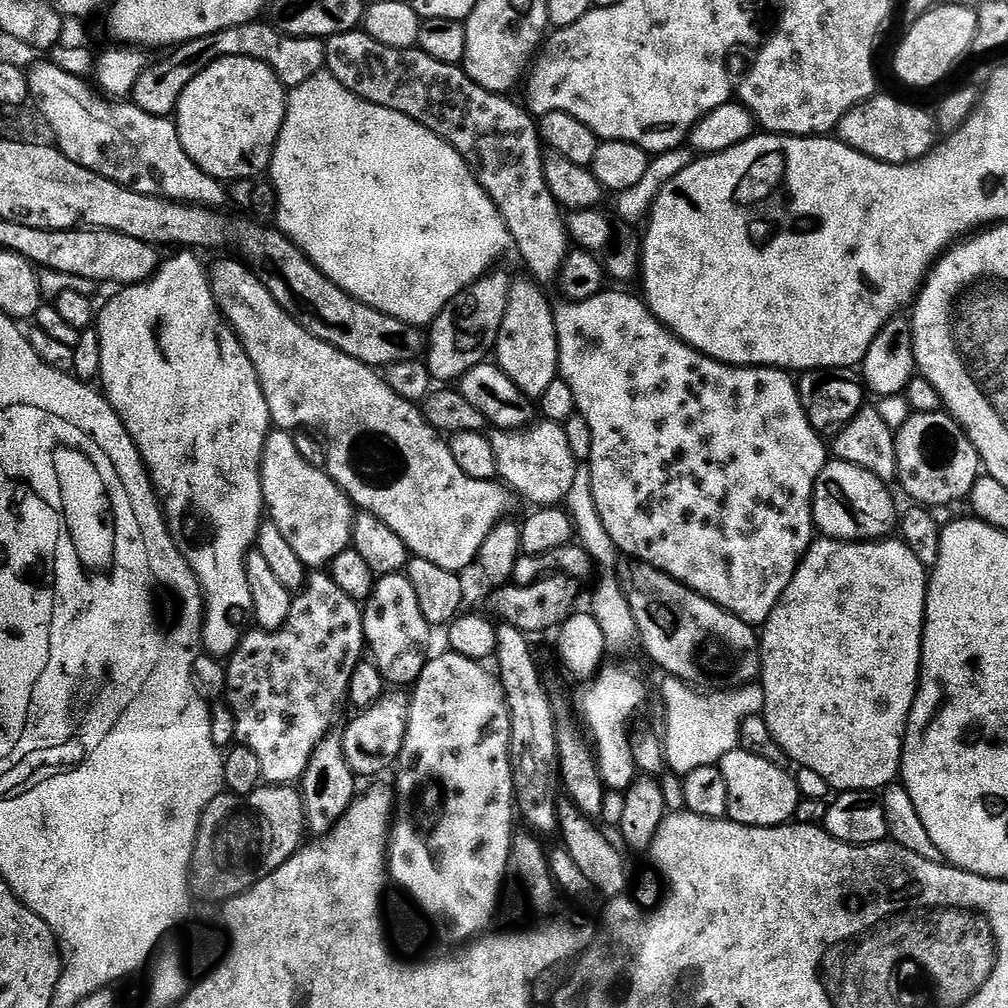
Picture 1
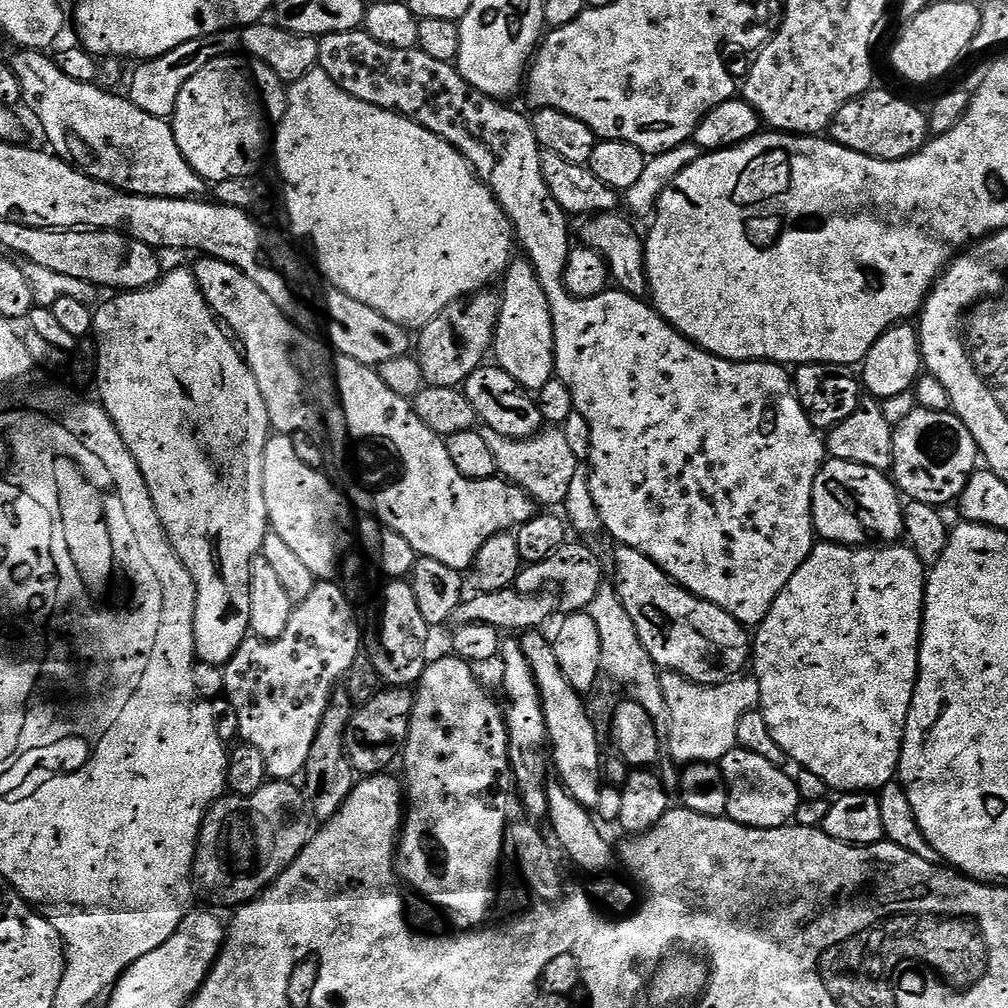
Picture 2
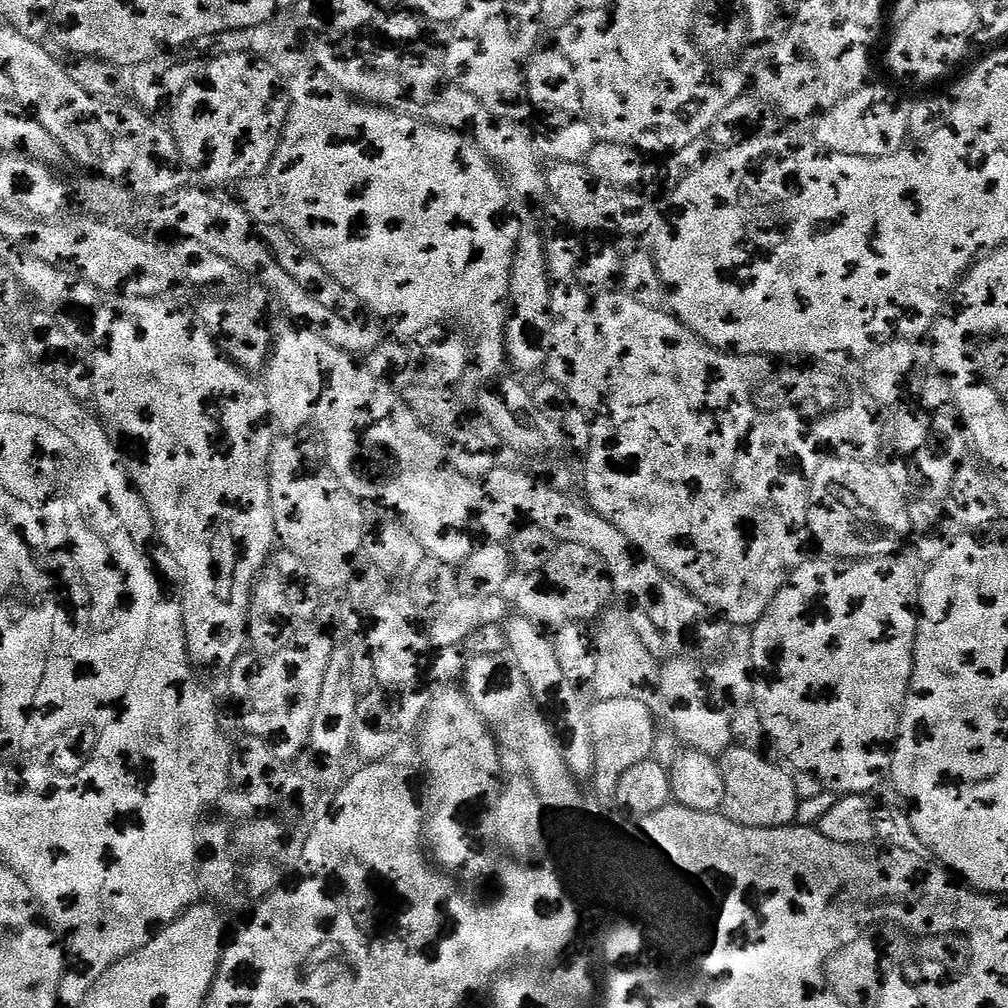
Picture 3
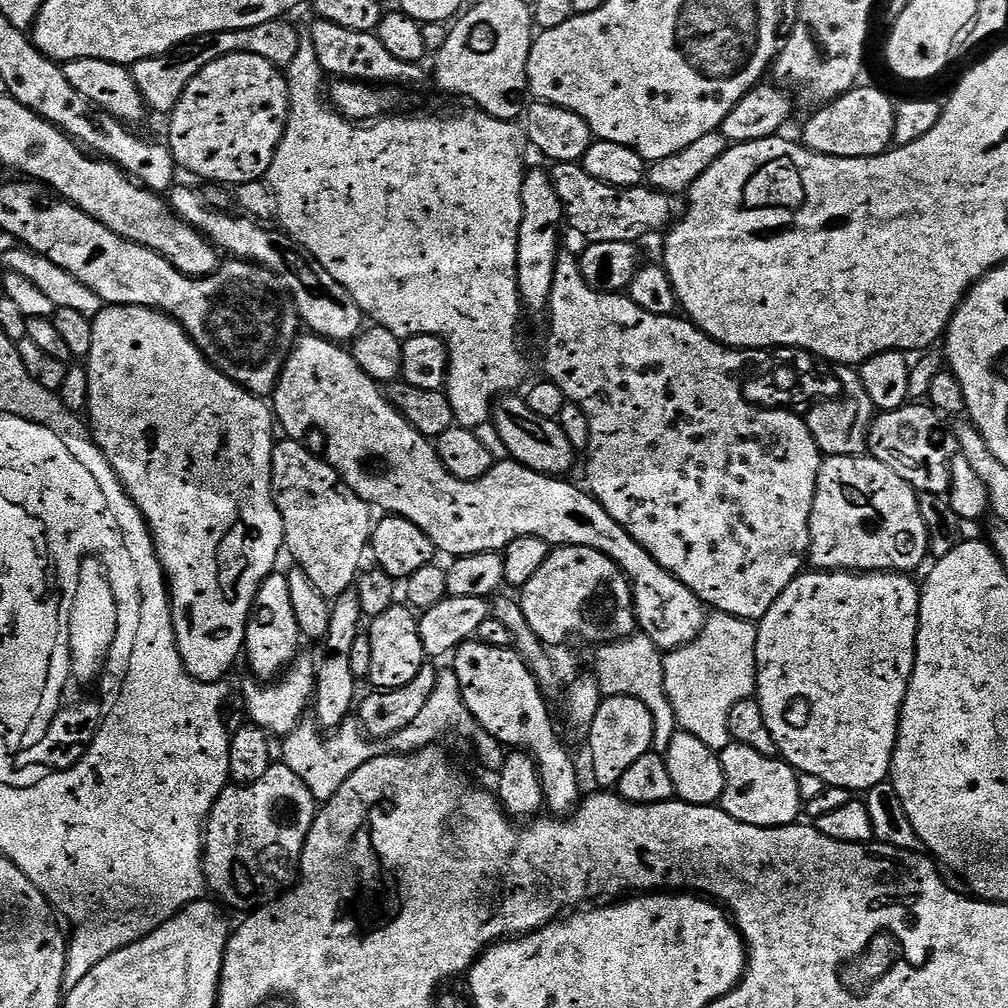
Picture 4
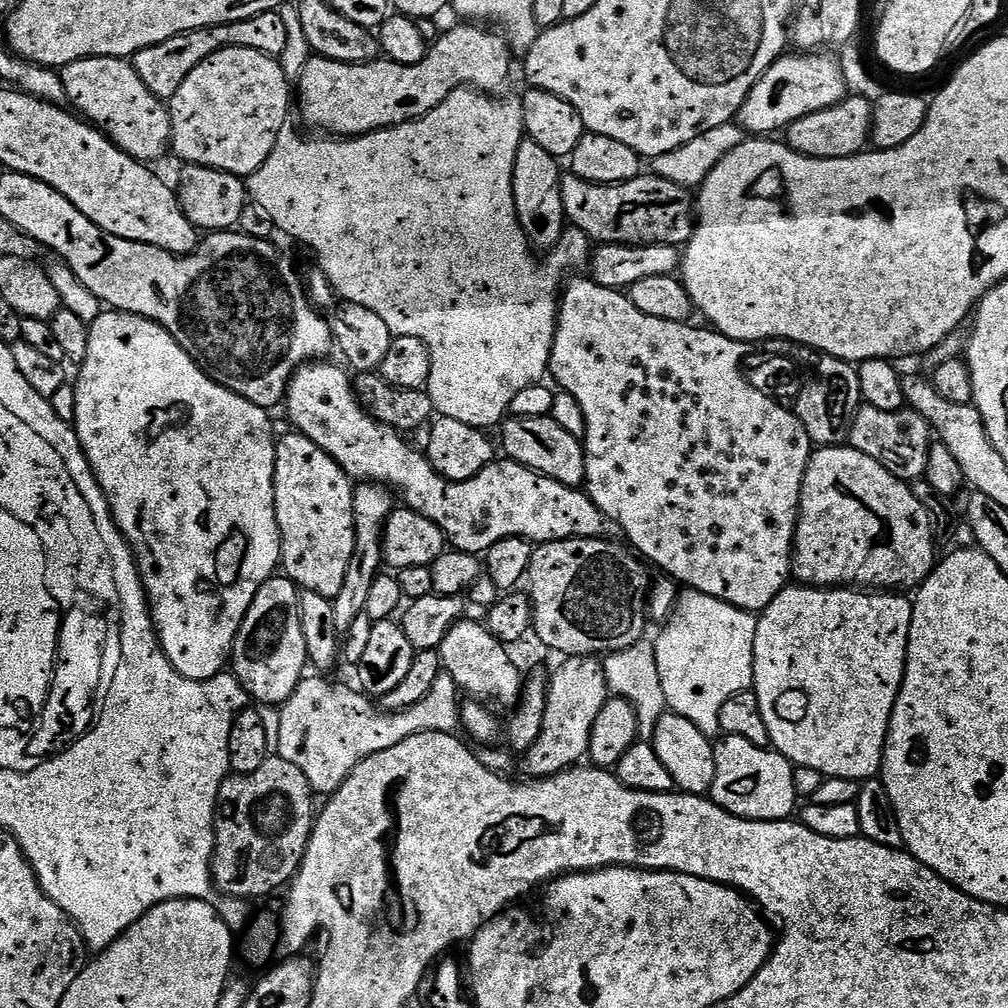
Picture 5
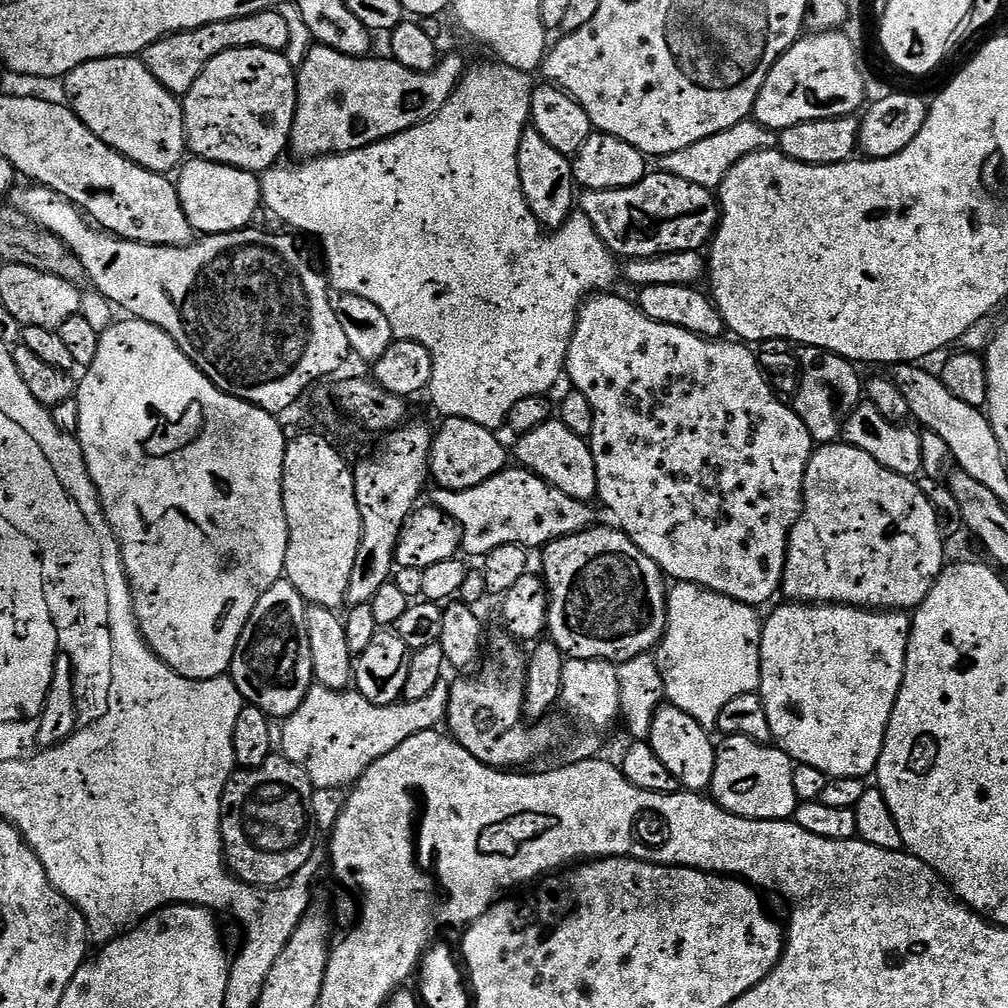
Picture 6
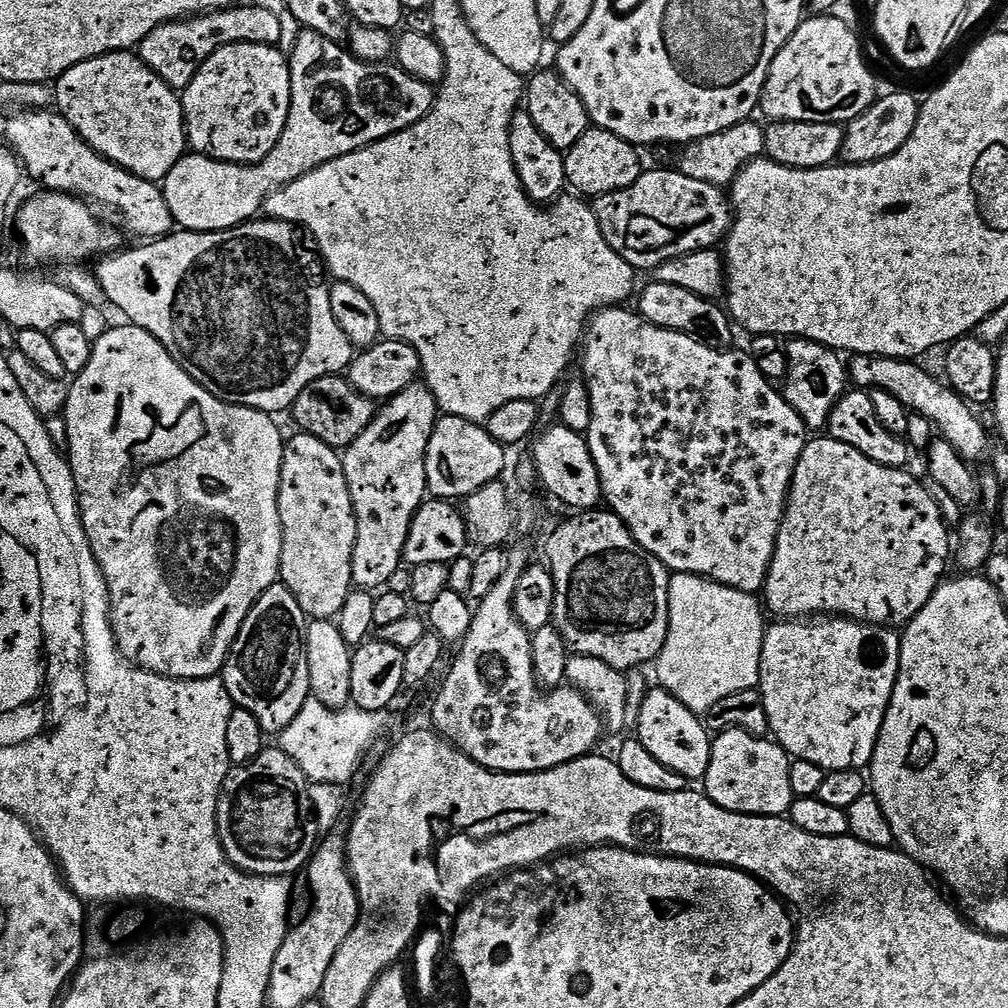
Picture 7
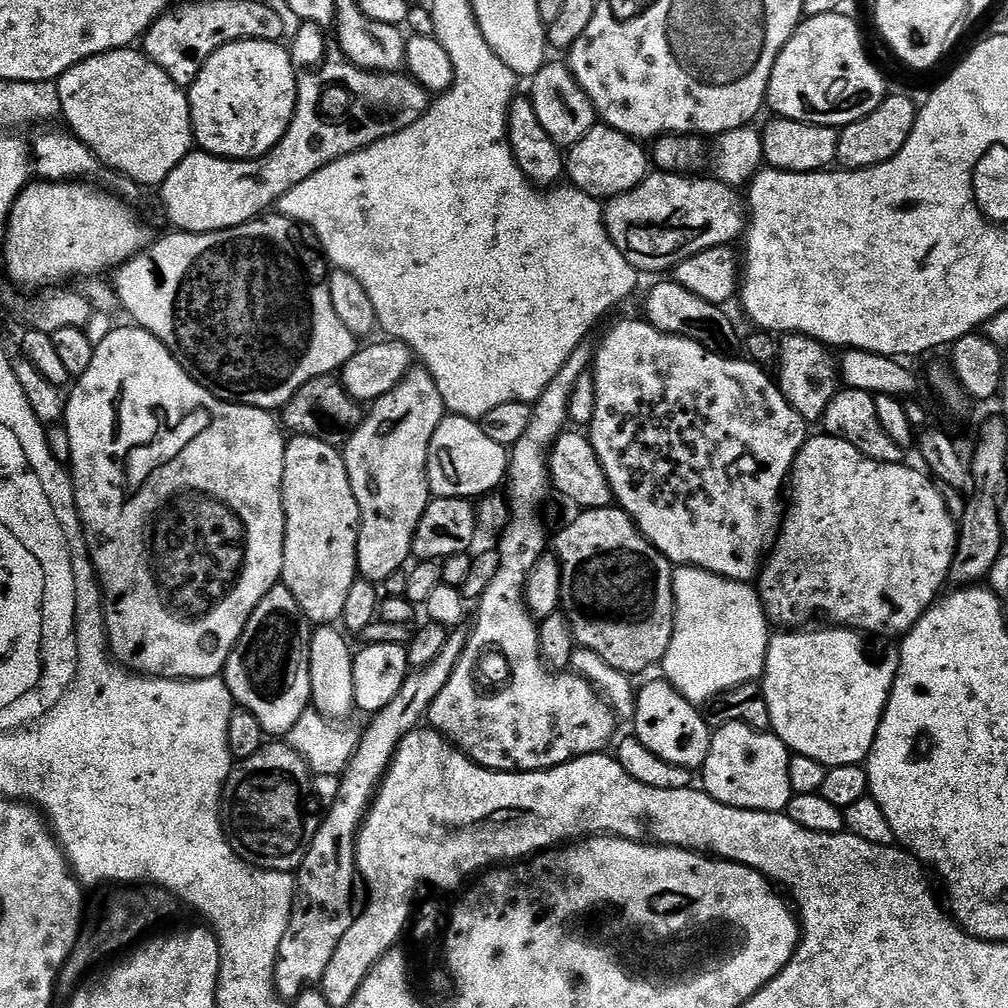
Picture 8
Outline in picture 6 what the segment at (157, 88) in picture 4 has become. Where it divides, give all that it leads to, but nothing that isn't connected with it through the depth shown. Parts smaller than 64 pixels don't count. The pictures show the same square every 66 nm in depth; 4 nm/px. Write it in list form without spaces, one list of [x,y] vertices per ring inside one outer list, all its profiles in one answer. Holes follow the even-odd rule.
[[[278,10],[255,12],[242,18],[234,18],[226,22],[210,22],[206,26],[198,26],[194,30],[175,32],[173,36],[163,36],[142,53],[144,64],[150,74],[167,92],[180,98],[194,86],[198,74],[218,54],[235,48],[261,48],[271,52],[284,52],[288,47],[290,26],[282,18]]]

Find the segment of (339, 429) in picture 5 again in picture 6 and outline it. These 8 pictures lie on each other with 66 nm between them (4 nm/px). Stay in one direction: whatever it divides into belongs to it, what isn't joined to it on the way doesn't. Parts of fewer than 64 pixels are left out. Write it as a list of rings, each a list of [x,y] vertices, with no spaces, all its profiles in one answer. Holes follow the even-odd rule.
[[[519,466],[505,467],[504,471],[486,478],[486,482],[461,492],[442,487],[435,491],[431,503],[459,528],[461,549],[477,558],[507,544],[519,544],[525,550],[540,550],[551,540],[583,532],[594,524],[585,501],[562,494],[562,490],[550,486],[535,472]]]

